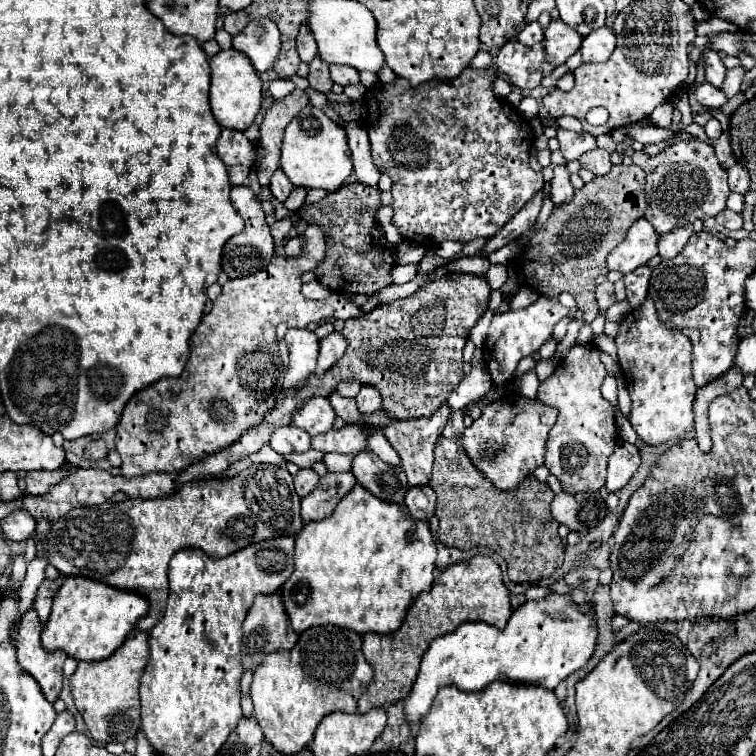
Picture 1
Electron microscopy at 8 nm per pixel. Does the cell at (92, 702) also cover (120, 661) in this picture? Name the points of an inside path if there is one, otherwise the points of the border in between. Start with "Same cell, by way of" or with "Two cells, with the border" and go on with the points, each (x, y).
Same cell, by way of (96, 704)

